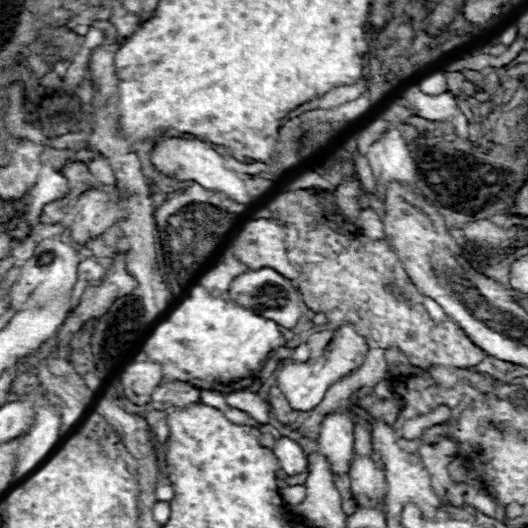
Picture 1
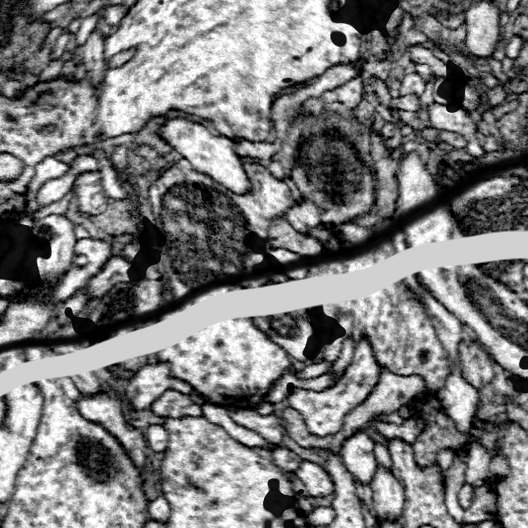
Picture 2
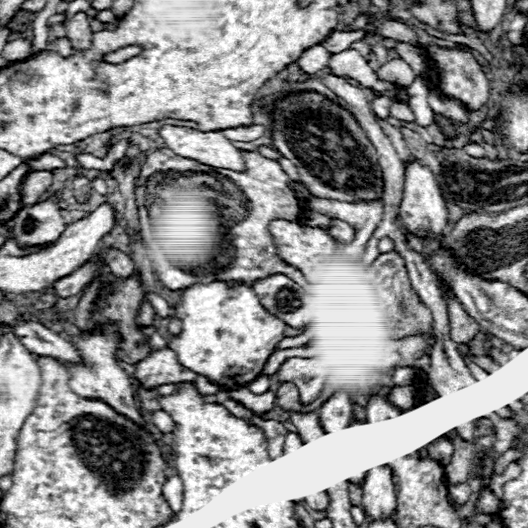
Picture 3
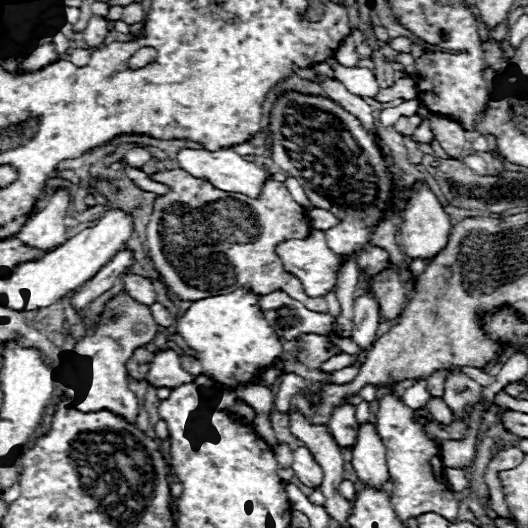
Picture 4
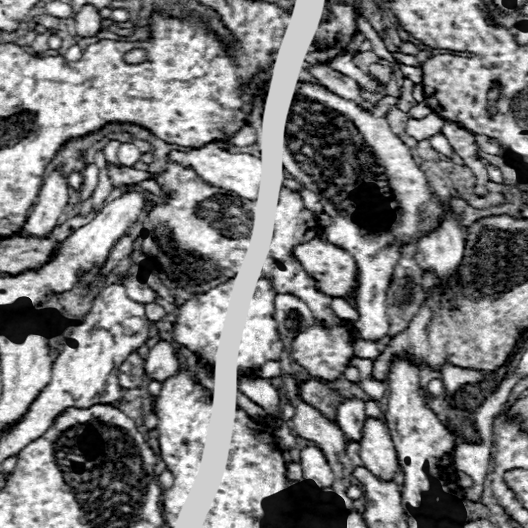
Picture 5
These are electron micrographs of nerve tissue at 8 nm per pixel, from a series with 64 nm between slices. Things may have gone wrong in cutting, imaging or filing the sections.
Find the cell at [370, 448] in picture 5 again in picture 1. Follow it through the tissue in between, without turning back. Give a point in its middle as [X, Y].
[369, 487]

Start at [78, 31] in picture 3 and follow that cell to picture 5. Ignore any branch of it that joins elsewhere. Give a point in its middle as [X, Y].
[88, 23]

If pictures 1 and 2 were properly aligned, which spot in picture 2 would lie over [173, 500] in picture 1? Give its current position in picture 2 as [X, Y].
[169, 518]

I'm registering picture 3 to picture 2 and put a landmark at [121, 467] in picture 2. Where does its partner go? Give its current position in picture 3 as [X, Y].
[131, 450]

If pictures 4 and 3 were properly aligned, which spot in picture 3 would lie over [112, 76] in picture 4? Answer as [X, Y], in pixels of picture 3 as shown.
[97, 65]

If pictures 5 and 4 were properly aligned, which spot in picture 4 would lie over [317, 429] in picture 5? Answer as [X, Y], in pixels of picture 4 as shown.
[309, 427]

